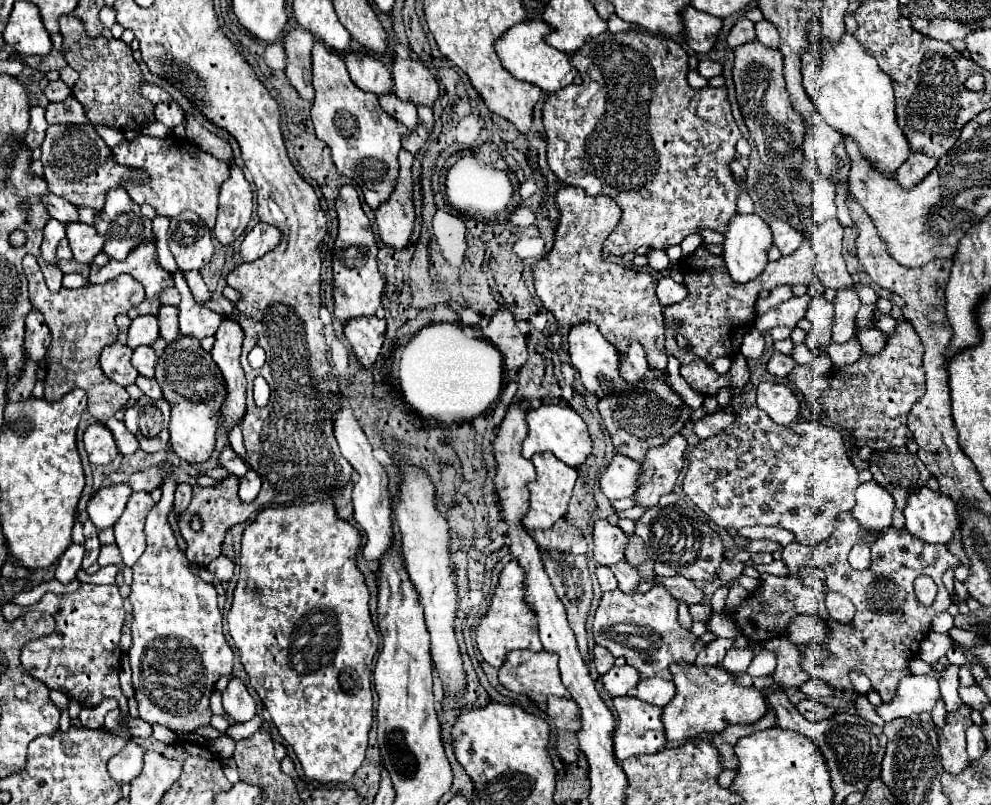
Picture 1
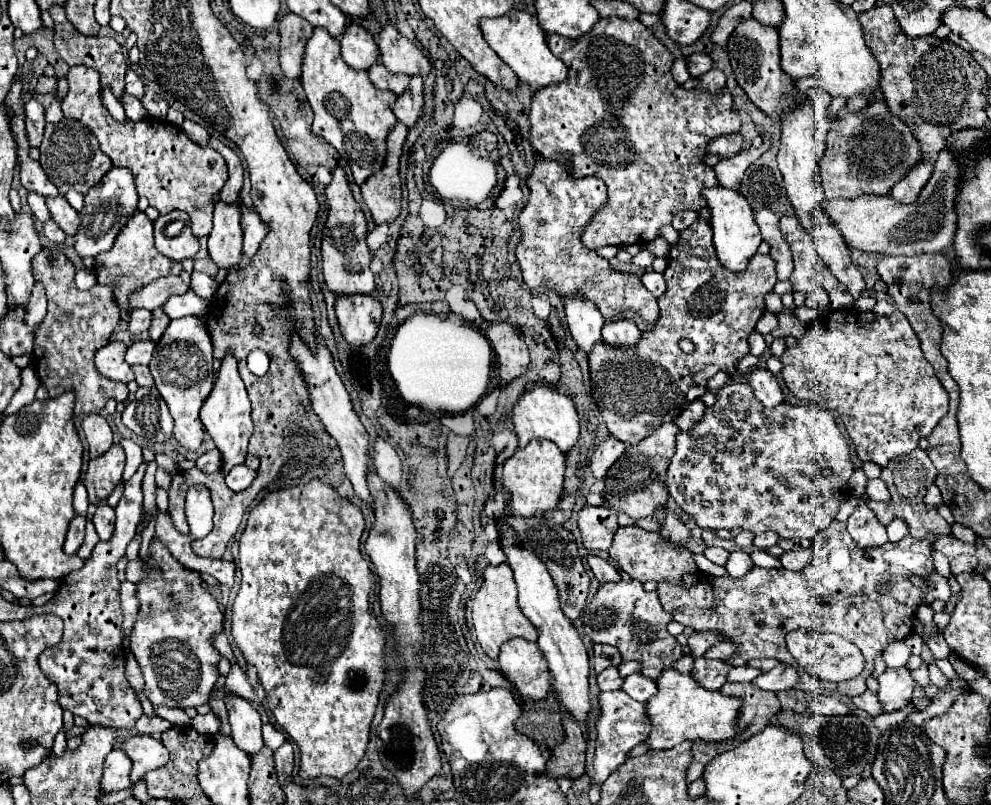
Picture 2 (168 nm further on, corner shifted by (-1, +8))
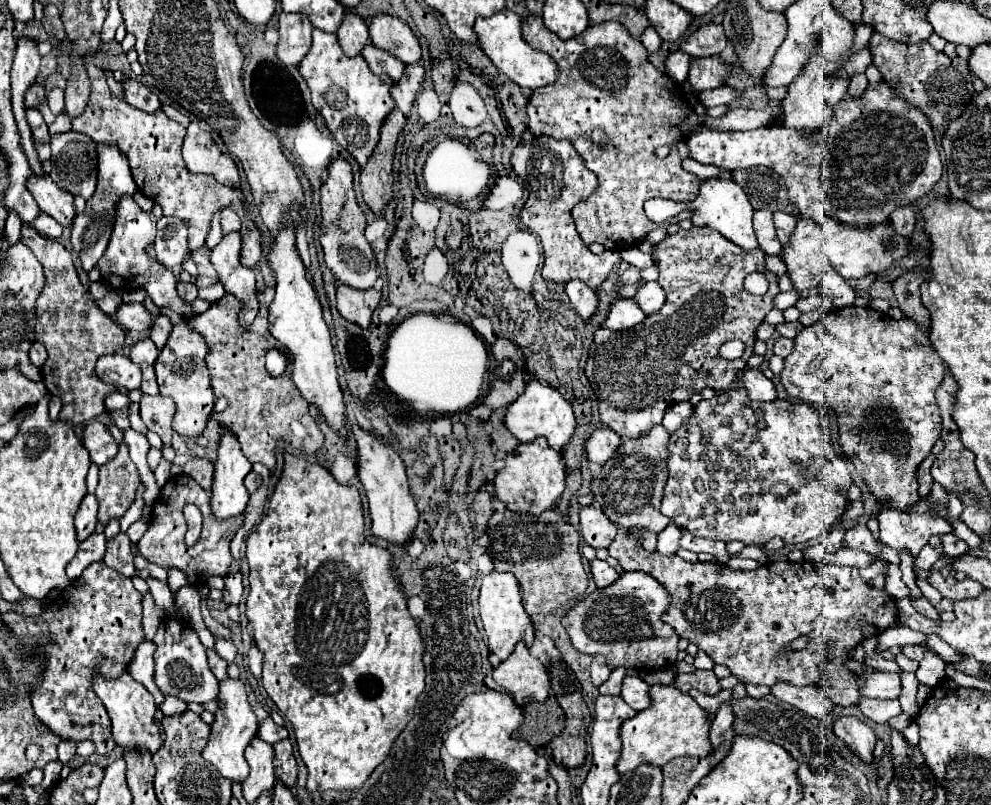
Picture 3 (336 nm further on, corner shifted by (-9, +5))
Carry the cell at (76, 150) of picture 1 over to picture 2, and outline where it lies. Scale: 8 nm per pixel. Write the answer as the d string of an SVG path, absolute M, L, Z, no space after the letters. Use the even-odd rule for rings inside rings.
M72 119L64 121L62 125L46 125L44 141L40 145L40 165L62 195L66 195L70 189L86 195L88 189L92 189L112 167L110 157L100 151L100 145L94 135L86 131L82 123L76 123Z

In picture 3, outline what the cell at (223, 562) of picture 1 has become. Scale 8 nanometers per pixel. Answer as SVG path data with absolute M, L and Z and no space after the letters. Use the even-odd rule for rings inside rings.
M234 572L234 574L226 574L224 576L224 582L226 582L226 588L224 588L224 602L226 604L238 604L240 598L242 598L242 574L240 572Z

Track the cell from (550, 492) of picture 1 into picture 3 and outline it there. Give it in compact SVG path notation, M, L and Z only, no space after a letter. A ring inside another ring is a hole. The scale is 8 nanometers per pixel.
M536 438L532 444L518 444L518 448L506 456L506 466L494 480L494 494L508 506L508 510L538 516L556 506L564 492L564 478L566 464L562 452L550 448L546 438Z

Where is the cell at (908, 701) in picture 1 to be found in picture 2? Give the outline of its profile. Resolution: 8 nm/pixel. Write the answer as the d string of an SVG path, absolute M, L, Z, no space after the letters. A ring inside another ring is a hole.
M886 667L886 671L878 677L878 699L884 707L886 713L902 709L908 705L910 697L912 697L912 689L914 689L914 679L910 675L908 669L900 667L900 669L890 669Z

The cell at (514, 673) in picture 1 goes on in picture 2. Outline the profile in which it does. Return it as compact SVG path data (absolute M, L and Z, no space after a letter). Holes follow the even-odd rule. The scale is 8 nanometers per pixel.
M510 639L500 647L500 671L518 689L522 697L544 699L550 687L550 675L546 671L546 661L536 643L524 639Z

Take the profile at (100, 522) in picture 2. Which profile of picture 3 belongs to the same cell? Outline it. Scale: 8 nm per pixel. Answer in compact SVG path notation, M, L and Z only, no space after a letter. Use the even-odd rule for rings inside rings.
M118 532L116 536L112 536L106 544L106 554L104 554L104 562L118 570L124 576L134 576L136 568L132 564L132 552L130 552L130 540L126 532Z

